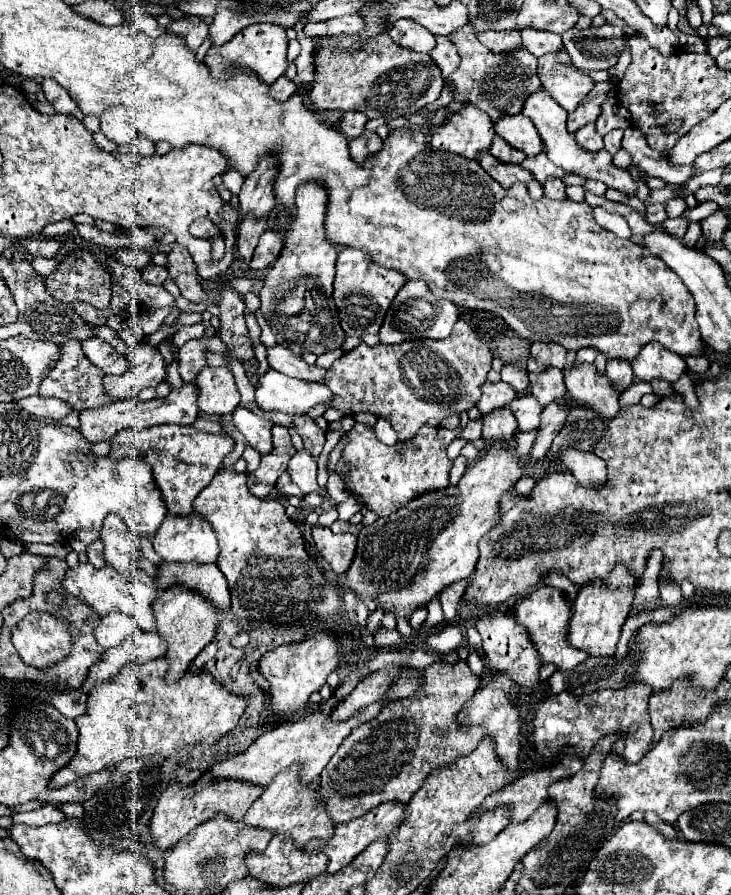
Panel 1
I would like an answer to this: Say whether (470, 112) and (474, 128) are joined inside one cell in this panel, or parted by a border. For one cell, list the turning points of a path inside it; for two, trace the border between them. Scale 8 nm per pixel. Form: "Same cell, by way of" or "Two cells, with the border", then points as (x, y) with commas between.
Same cell, by way of (470, 120)

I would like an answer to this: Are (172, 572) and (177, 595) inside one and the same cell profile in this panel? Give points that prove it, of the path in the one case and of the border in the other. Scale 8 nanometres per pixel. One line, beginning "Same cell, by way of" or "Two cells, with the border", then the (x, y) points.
Two cells, with the border (161, 592), (172, 586), (185, 586), (197, 592), (206, 600), (209, 600), (212, 606), (217, 607), (221, 615)

